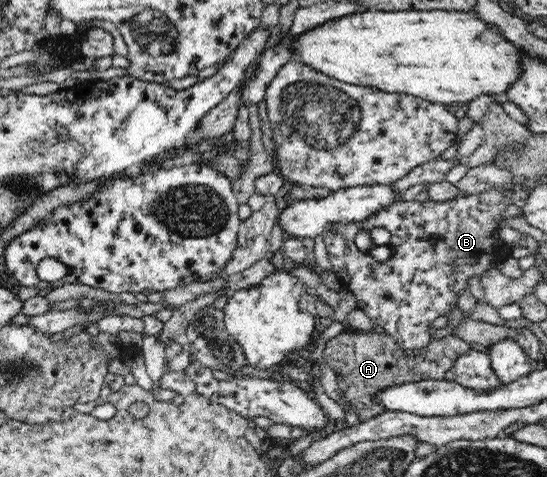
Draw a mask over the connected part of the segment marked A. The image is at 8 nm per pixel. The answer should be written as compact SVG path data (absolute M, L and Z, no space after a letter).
M347 328L325 342L322 359L329 368L340 372L339 388L343 396L355 406L360 422L365 422L385 412L381 405L375 403L373 394L391 386L428 379L445 379L447 370L452 370L455 361L471 350L473 345L459 338L456 333L452 333L443 338L433 338L427 346L427 352L423 348L419 356L408 356L407 351L402 349L388 333L379 334L371 330L359 331Z

